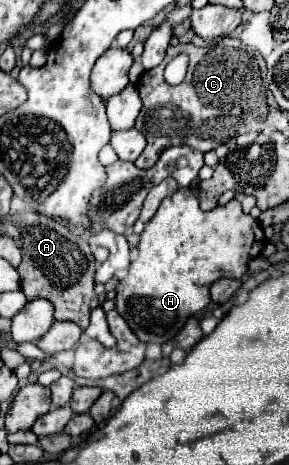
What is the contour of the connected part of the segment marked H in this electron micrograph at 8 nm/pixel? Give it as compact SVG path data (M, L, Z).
M178 189L166 197L156 215L146 223L138 241L138 257L130 263L128 275L116 287L116 309L128 321L130 329L144 343L166 343L186 323L188 317L202 311L210 303L210 285L220 277L242 277L248 269L248 261L262 253L266 239L258 221L242 211L236 199L226 205L218 205L210 211L202 211L198 197L190 189Z

